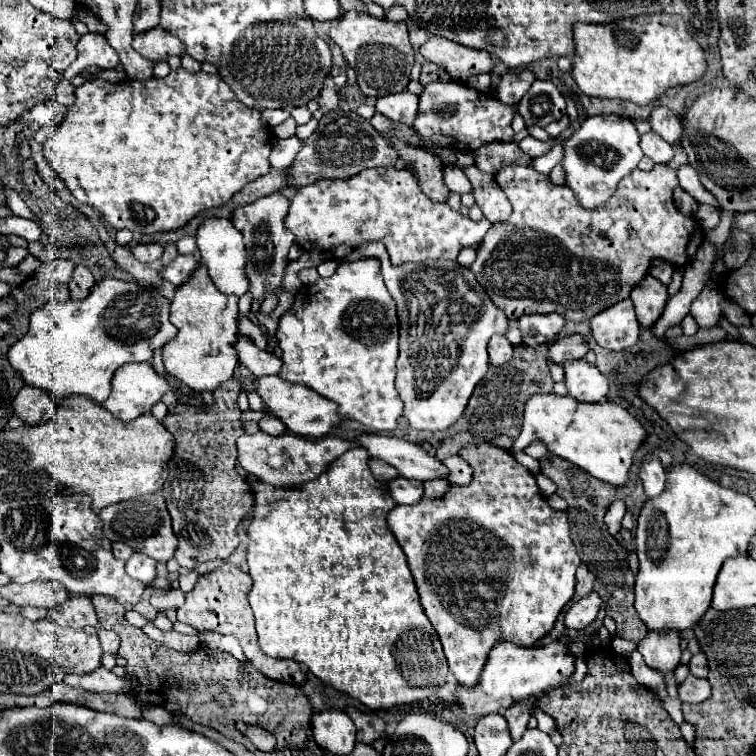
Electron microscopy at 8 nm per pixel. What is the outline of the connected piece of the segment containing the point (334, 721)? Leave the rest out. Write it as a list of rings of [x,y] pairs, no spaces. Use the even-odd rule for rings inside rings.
[[[330,709],[314,713],[312,733],[316,743],[334,755],[348,755],[356,743],[356,727],[344,711]]]

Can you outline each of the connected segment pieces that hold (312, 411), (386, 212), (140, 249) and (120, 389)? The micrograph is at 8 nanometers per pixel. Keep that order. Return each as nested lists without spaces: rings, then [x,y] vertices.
[[[278,375],[260,377],[260,379],[256,379],[256,383],[252,383],[250,379],[244,379],[242,387],[248,393],[256,387],[260,391],[262,399],[264,399],[266,409],[270,409],[290,431],[294,431],[296,435],[302,435],[306,439],[320,439],[320,437],[328,435],[334,425],[340,425],[344,421],[344,417],[338,413],[336,403],[324,399],[322,395],[318,395],[316,391],[312,391],[310,387],[288,383],[288,381],[280,379]]]
[[[392,165],[370,167],[348,179],[338,179],[338,181],[322,179],[298,189],[298,193],[290,203],[290,211],[284,223],[296,235],[298,245],[306,251],[310,249],[328,251],[338,245],[360,247],[364,243],[382,241],[386,245],[390,263],[394,267],[404,263],[420,263],[426,259],[456,259],[463,248],[476,247],[486,235],[486,231],[492,227],[488,219],[472,221],[470,217],[452,210],[447,202],[433,203],[420,191],[416,177],[408,169],[396,169]]]
[[[140,243],[132,249],[132,255],[142,263],[154,263],[162,255],[162,247],[158,243]]]
[[[130,363],[116,371],[112,393],[104,401],[104,407],[126,423],[150,413],[152,405],[156,405],[168,391],[174,391],[174,387],[154,371],[152,363]]]

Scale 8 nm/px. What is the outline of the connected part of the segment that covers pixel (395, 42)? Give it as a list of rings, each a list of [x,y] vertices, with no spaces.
[[[348,11],[344,17],[332,21],[330,37],[342,49],[350,67],[356,71],[360,91],[366,97],[378,99],[386,93],[400,93],[406,89],[414,65],[414,49],[408,41],[406,23],[378,21],[368,13]]]

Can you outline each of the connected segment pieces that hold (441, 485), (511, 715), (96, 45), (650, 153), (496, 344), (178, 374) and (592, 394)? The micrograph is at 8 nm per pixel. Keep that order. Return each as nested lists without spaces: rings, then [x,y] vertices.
[[[432,479],[424,483],[424,497],[426,499],[440,499],[444,497],[444,491],[448,491],[450,483],[446,479]]]
[[[526,701],[522,703],[514,703],[512,707],[508,707],[508,711],[504,713],[508,727],[512,731],[512,739],[518,741],[522,737],[522,733],[528,729],[528,719],[530,719],[530,707]]]
[[[86,33],[78,41],[78,59],[66,69],[64,79],[72,79],[90,67],[114,69],[116,65],[118,65],[118,55],[110,47],[106,37],[100,33]]]
[[[654,131],[642,135],[640,147],[642,147],[644,155],[650,157],[654,163],[666,165],[666,163],[670,163],[672,157],[674,157],[674,147],[672,147],[668,141],[664,141],[660,135],[656,135]]]
[[[494,335],[490,339],[488,353],[490,353],[490,363],[496,367],[496,365],[504,365],[504,363],[508,363],[512,359],[514,347],[504,335]]]
[[[200,265],[188,283],[178,287],[170,305],[170,321],[174,327],[178,327],[178,335],[162,349],[166,371],[196,393],[214,393],[224,381],[232,379],[238,365],[236,349],[232,347],[238,331],[236,315],[238,299],[234,295],[220,293],[206,267]]]
[[[584,359],[568,361],[564,365],[566,371],[566,389],[568,395],[580,403],[600,403],[606,399],[608,381],[606,377]]]

